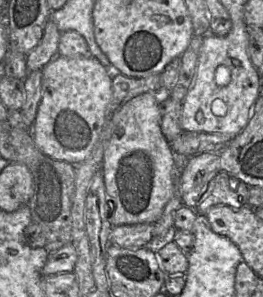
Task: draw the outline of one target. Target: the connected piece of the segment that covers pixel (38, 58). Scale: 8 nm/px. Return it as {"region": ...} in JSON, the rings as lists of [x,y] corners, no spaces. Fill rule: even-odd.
{"region":[[[49,18],[40,42],[27,55],[27,74],[35,70],[42,70],[47,63],[58,55],[60,34],[56,24]]]}

